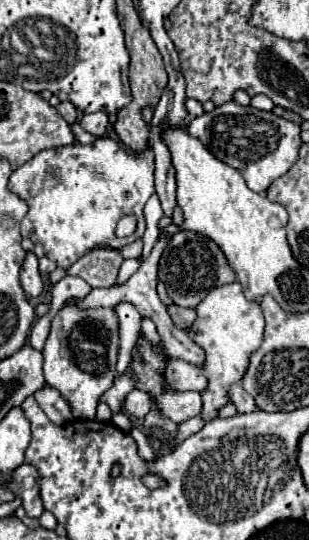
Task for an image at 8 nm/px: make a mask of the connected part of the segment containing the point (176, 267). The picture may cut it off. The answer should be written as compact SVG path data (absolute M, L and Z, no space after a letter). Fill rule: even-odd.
M181 230L175 236L171 236L161 254L159 280L165 284L167 294L177 306L195 308L211 288L235 282L235 272L227 264L221 248L211 238L201 236L197 232Z

